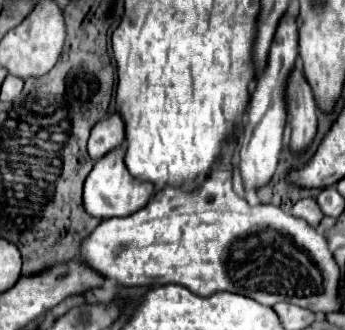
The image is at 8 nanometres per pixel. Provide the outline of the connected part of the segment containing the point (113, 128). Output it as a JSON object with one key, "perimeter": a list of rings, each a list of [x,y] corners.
{"perimeter":[[[119,112],[109,114],[105,120],[99,120],[93,130],[91,130],[91,138],[89,138],[89,156],[93,160],[103,158],[103,154],[107,154],[111,148],[119,146],[125,142],[125,124]]]}

